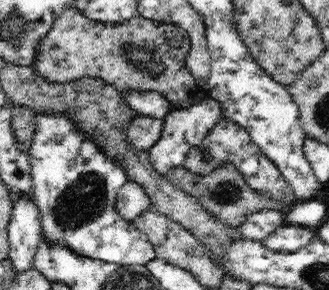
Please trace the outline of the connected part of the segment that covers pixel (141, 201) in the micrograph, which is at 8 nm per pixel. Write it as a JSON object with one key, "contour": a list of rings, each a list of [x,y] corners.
{"contour":[[[129,180],[117,192],[115,208],[116,214],[126,222],[133,224],[140,214],[153,210],[153,205],[144,187],[136,181]]]}

